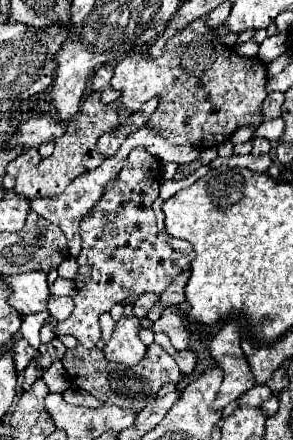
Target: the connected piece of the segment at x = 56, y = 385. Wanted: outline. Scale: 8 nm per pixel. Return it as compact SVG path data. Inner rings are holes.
M53 362L53 366L45 372L43 380L45 380L45 384L51 392L59 392L59 394L63 394L71 386L69 378L67 378L67 372L65 372L61 362Z

